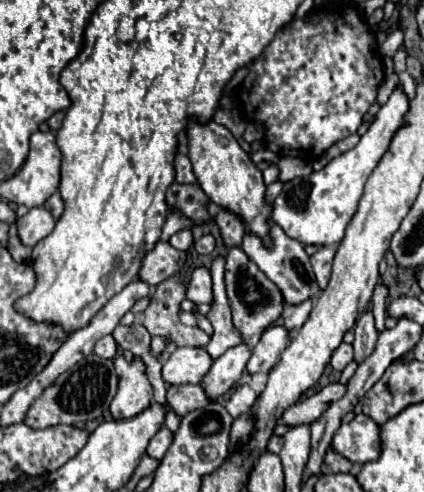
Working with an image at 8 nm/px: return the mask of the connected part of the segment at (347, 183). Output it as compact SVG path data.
M396 88L388 102L376 114L374 124L368 132L360 138L358 146L346 154L334 158L326 168L312 172L306 178L294 178L284 184L280 196L272 204L272 220L286 232L286 236L314 246L332 246L340 244L344 238L344 230L352 220L358 200L364 192L364 184L376 164L380 162L382 154L388 150L388 144L394 132L402 126L402 118L408 110L408 96L402 88Z

